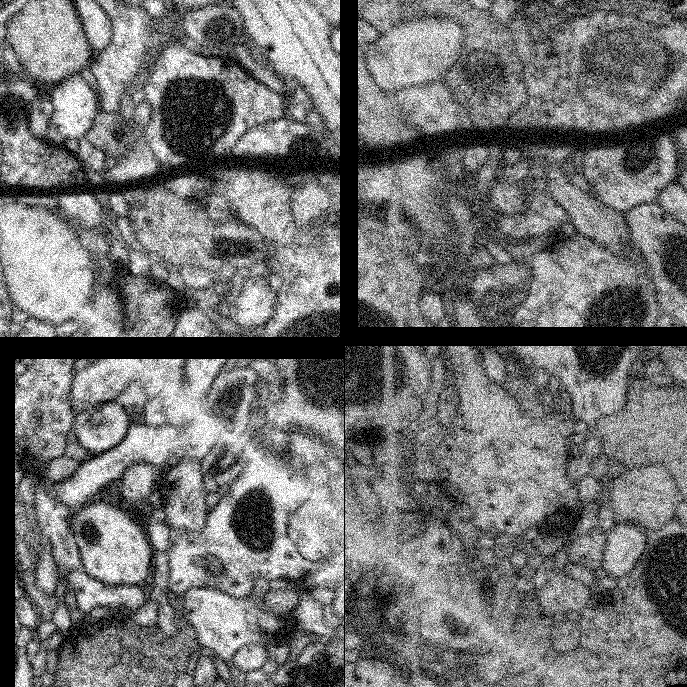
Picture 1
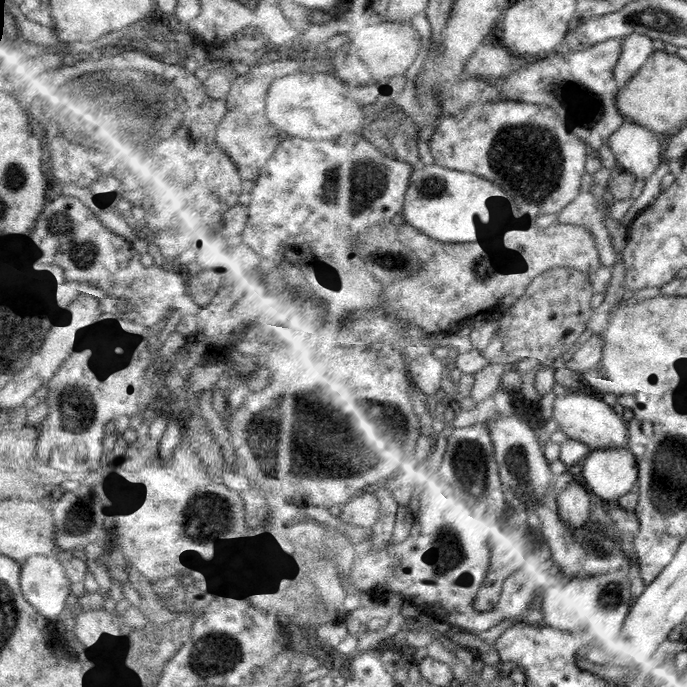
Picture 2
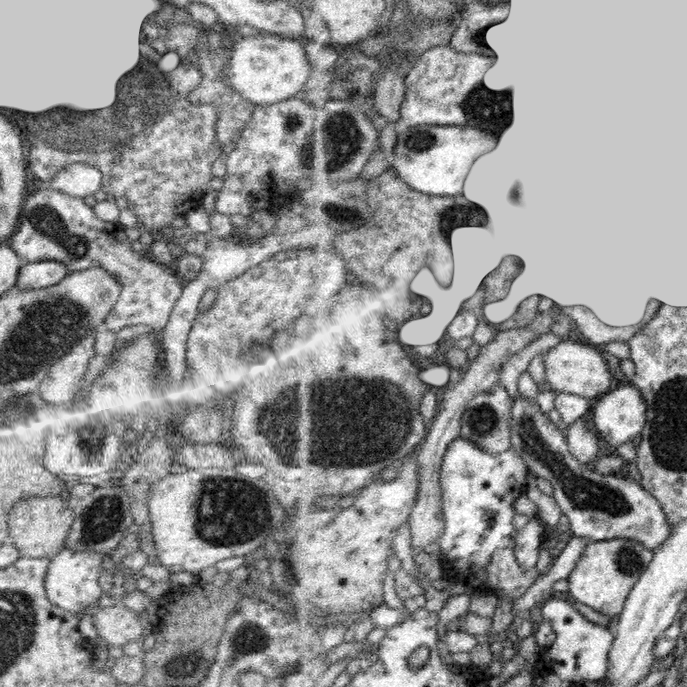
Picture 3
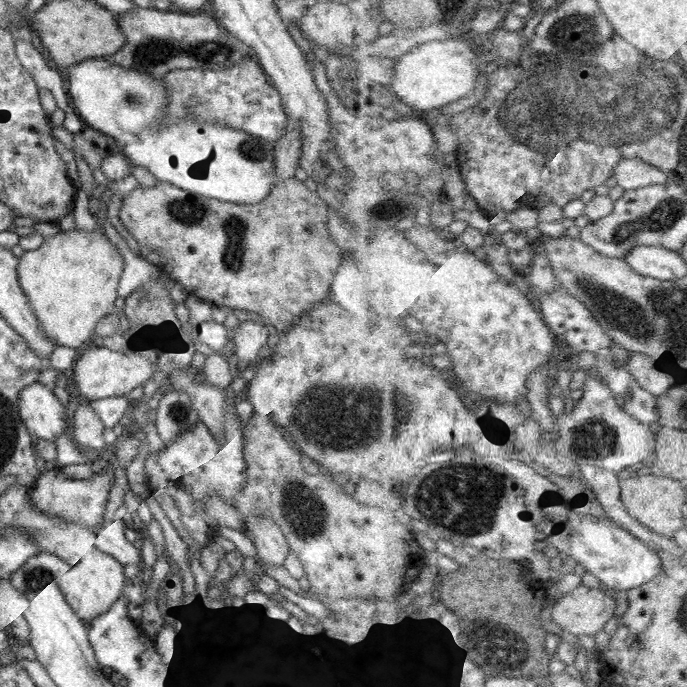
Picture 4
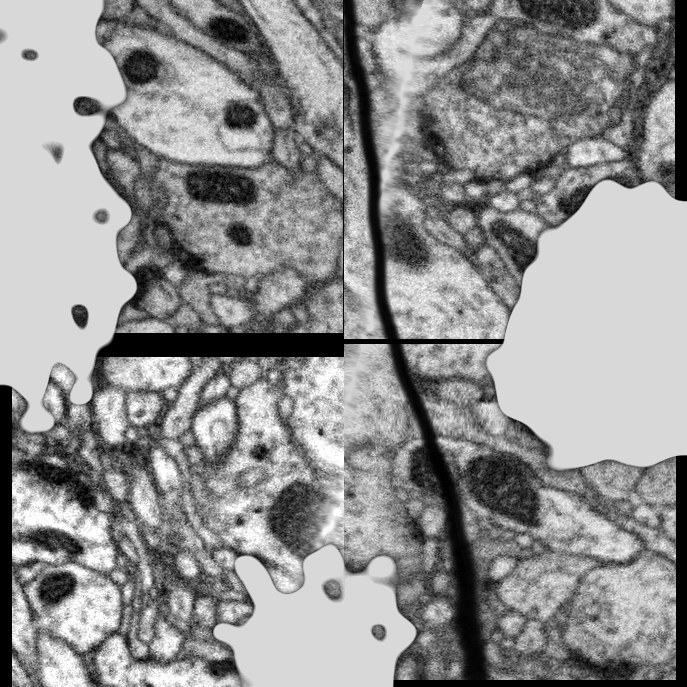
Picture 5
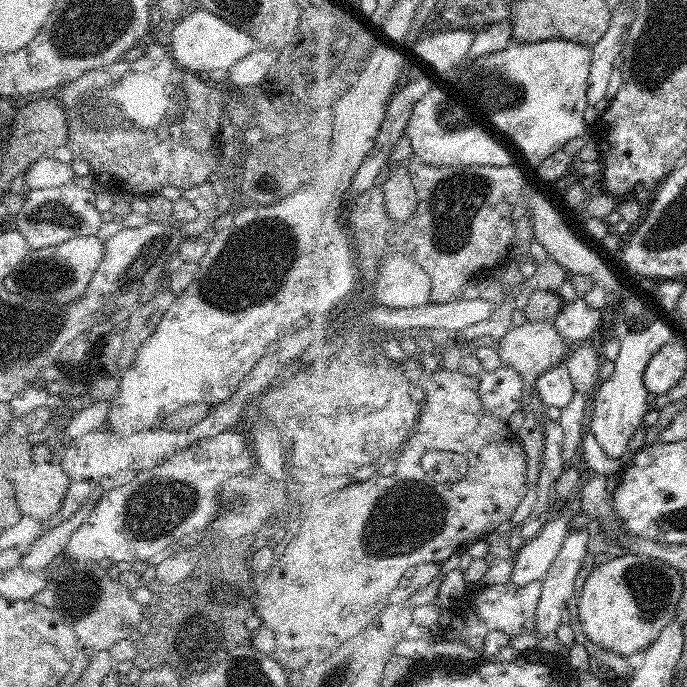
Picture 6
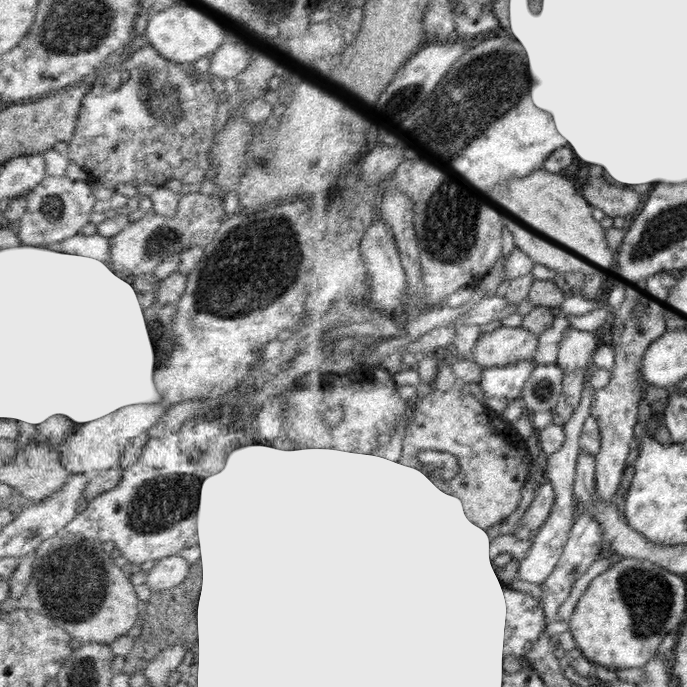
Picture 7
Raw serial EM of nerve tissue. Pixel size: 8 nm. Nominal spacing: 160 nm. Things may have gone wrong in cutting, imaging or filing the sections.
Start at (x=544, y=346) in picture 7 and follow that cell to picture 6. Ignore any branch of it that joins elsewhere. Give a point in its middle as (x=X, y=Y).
(x=576, y=322)

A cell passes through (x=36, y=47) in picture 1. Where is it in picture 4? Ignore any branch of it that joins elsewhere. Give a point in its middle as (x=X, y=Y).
(x=72, y=28)

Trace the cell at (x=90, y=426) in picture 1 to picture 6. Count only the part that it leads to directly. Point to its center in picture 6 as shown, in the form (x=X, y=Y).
(x=666, y=369)

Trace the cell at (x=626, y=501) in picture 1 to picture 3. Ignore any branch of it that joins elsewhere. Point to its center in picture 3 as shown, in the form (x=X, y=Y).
(x=38, y=528)

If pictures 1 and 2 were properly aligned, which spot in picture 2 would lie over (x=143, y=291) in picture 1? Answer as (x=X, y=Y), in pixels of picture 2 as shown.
(x=540, y=373)

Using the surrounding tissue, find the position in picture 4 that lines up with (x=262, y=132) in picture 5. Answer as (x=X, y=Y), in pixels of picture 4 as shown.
(x=260, y=162)

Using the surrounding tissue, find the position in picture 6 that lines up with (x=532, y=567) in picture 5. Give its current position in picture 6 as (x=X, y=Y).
(x=114, y=597)

